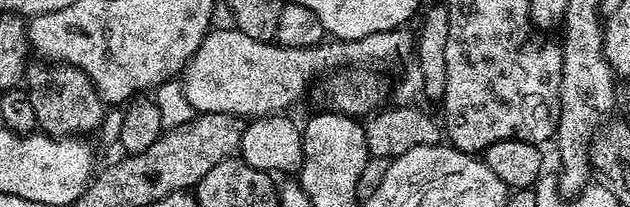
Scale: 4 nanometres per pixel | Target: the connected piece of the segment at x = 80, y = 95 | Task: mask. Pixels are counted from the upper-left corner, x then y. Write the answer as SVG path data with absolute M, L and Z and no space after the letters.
M32 62L28 66L26 77L26 91L30 102L34 105L37 129L46 136L78 136L87 137L87 132L95 133L103 122L106 105L104 100L96 92L96 87L92 84L92 79L72 64L61 66L56 62Z

